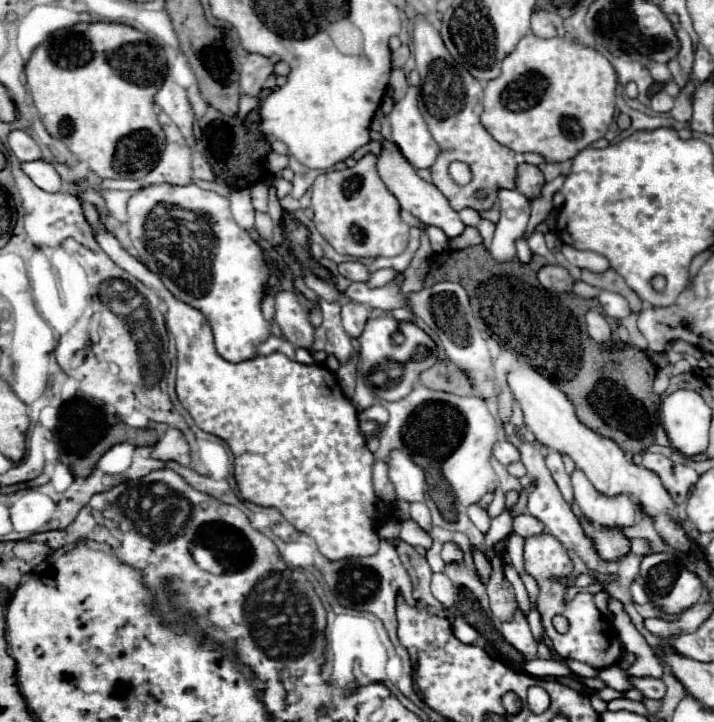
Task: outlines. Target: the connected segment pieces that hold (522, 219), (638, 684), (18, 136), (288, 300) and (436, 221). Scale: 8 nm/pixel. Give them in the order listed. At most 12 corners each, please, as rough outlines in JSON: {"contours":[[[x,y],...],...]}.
{"contours":[[[499,188],[501,216],[489,252],[495,262],[515,258],[515,242],[529,222],[529,200]],[[629,678],[647,698],[661,700],[665,684],[657,678]],[[25,130],[7,142],[19,160],[39,160],[41,148]],[[293,290],[275,296],[275,322],[295,348],[313,352],[315,328]],[[383,142],[379,176],[401,208],[447,238],[465,224],[449,200]]]}

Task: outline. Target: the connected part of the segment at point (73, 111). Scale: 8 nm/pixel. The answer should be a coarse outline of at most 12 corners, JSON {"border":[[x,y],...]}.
{"border":[[125,24],[53,32],[25,66],[47,132],[101,178],[165,146],[163,48]]}

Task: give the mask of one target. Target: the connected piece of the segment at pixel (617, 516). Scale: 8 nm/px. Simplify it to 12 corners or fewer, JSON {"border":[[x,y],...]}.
{"border":[[579,468],[571,484],[577,506],[595,524],[625,528],[637,504],[601,494]]}

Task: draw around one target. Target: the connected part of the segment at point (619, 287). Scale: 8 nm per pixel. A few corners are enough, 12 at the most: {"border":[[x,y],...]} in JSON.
{"border":[[581,270],[581,280],[601,290],[623,294],[633,312],[641,300],[613,270]]}

